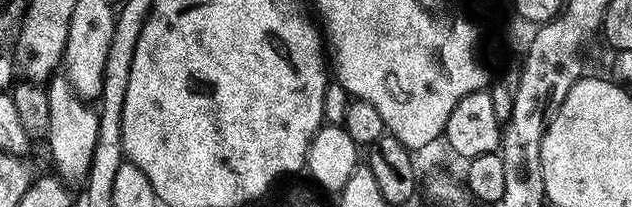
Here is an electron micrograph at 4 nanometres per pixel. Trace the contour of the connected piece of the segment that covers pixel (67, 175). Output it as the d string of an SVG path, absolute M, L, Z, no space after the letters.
M66 76L51 78L45 89L49 96L49 128L45 145L51 149L51 158L55 161L54 173L68 183L82 183L90 172L94 149L97 148L98 109L75 91Z

